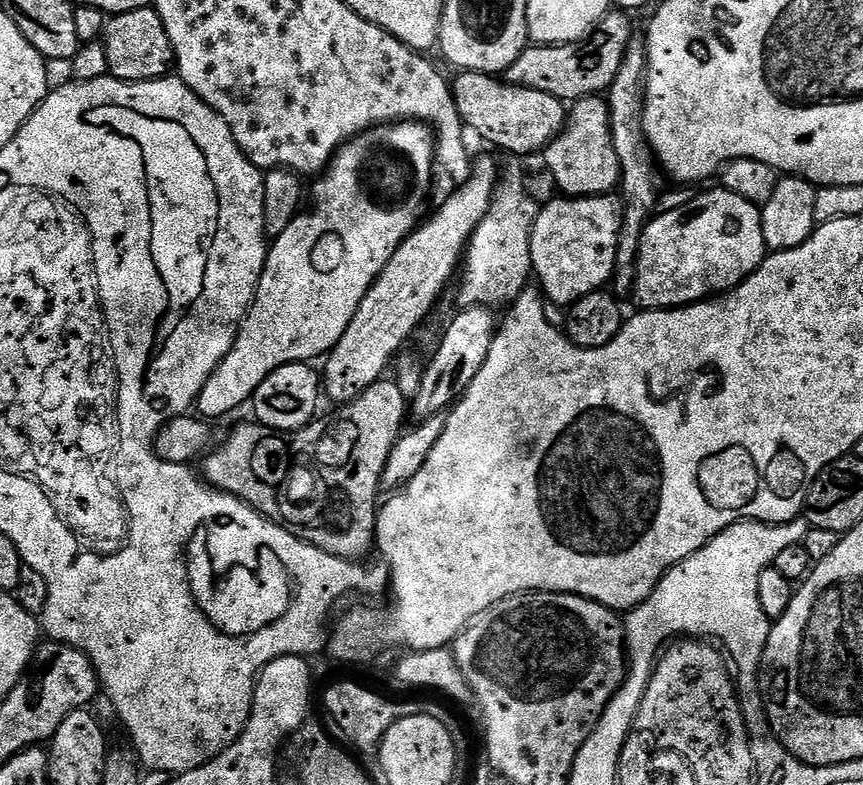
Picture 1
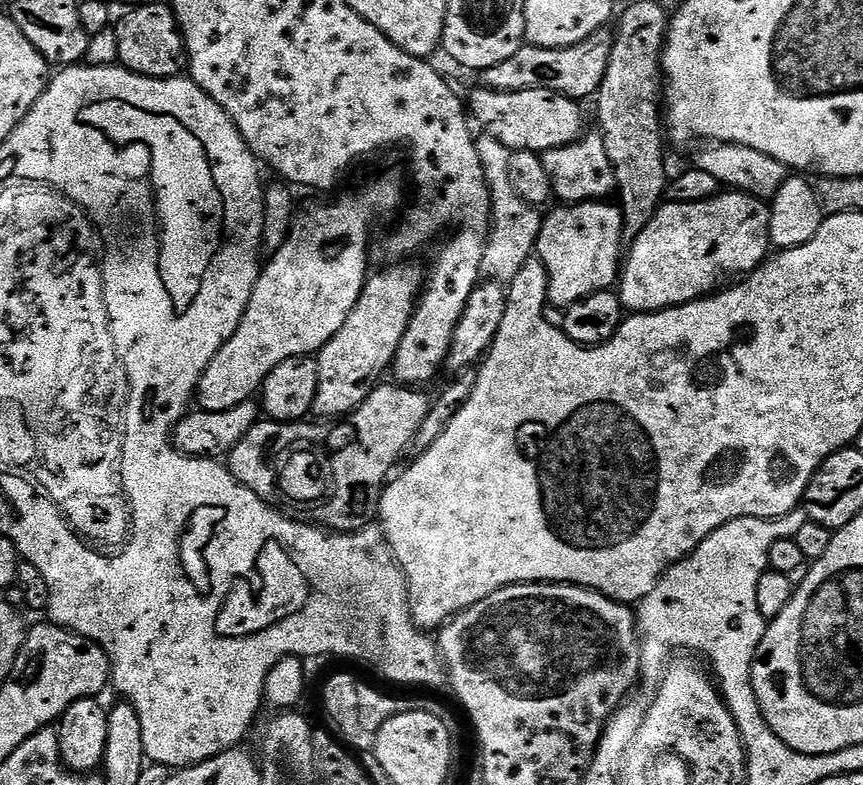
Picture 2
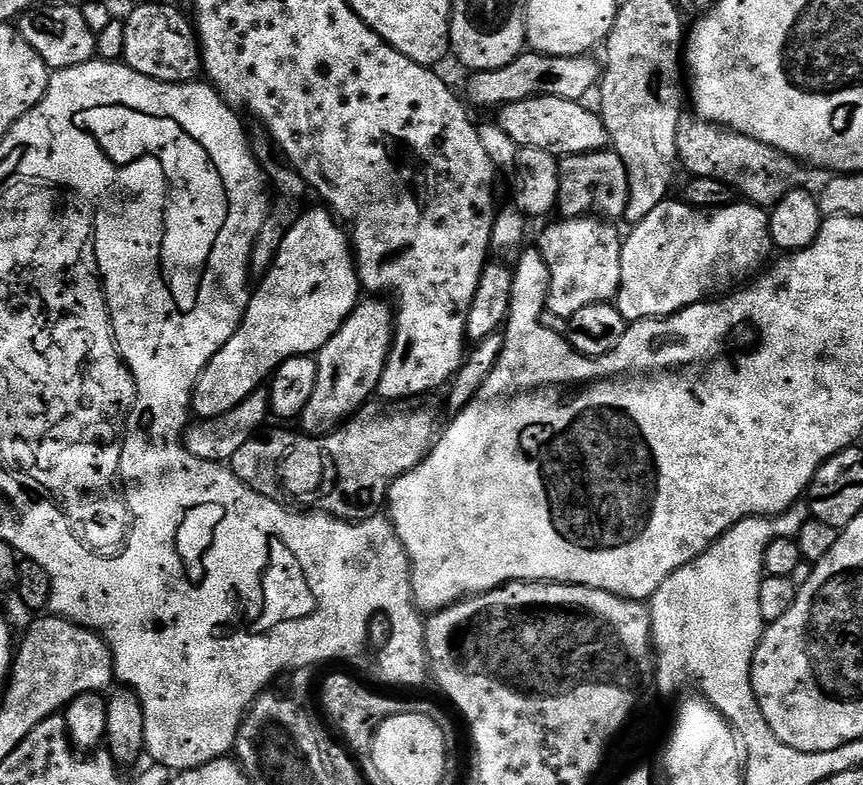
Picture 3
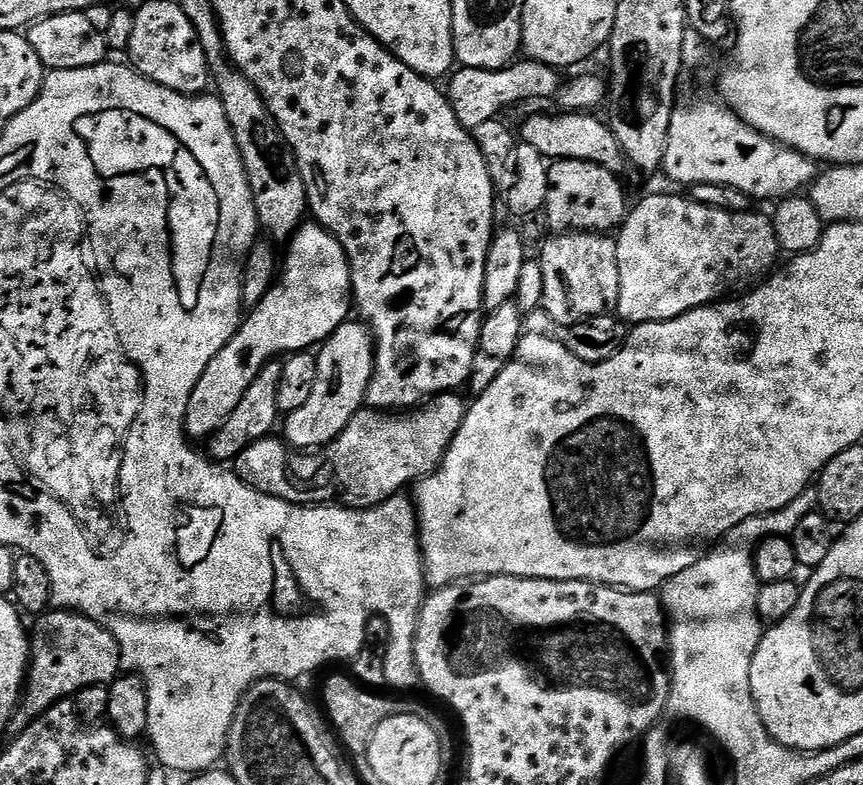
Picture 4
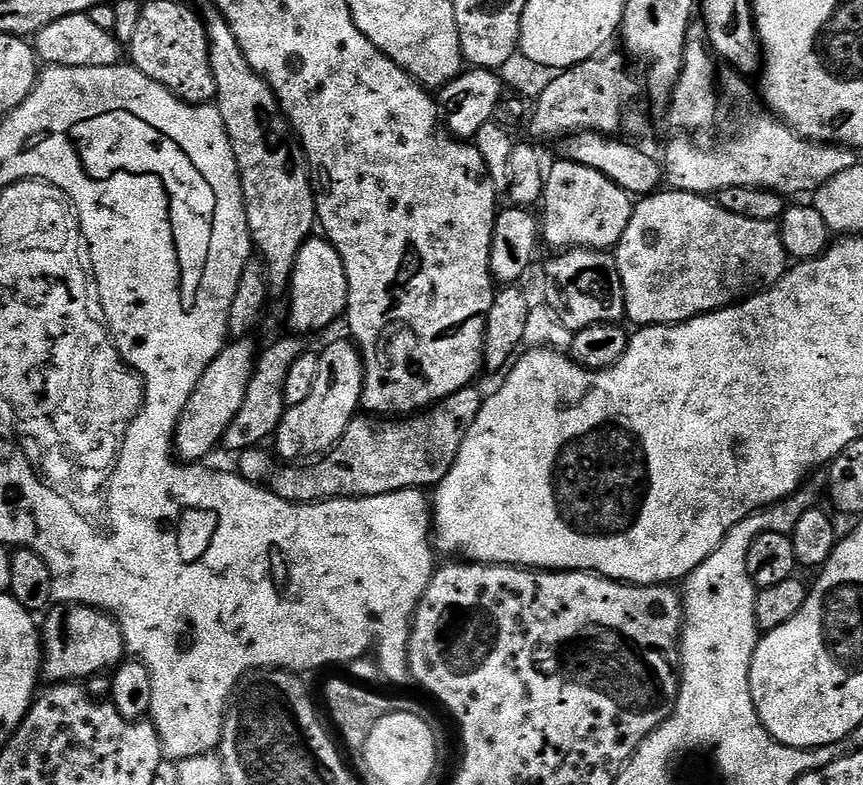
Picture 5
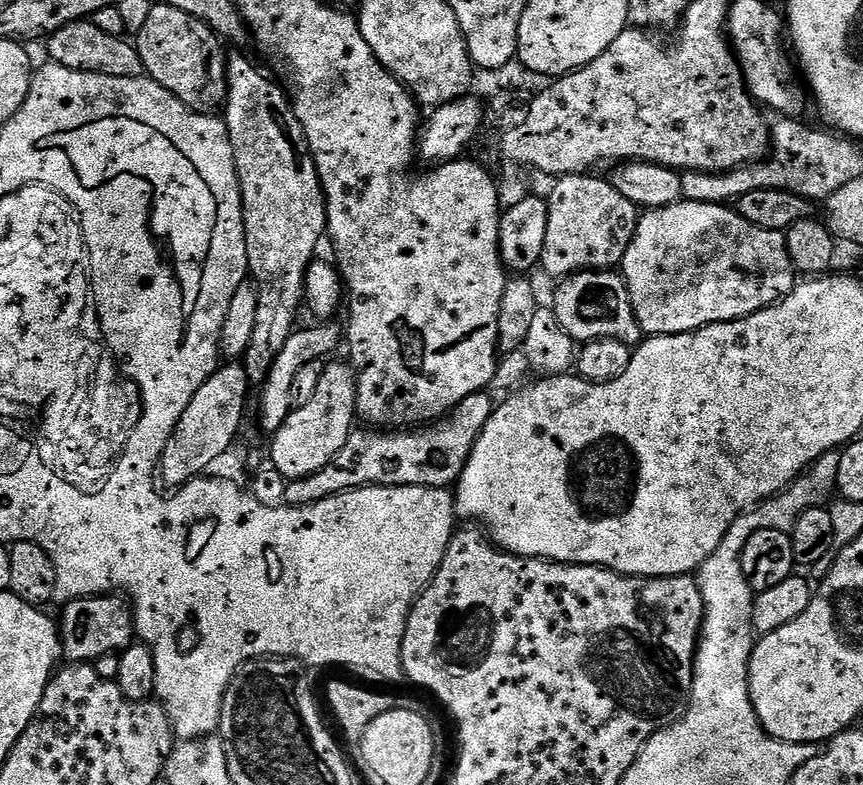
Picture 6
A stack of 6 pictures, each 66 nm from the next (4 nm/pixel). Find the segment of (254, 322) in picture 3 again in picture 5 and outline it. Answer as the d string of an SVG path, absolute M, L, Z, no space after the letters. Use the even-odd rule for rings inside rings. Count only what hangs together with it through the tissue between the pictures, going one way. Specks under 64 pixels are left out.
M309 238L302 250L298 250L292 283L288 286L286 296L289 299L288 320L292 323L293 333L320 332L330 327L339 316L341 319L348 307L348 283L344 263L336 247L323 238ZM236 338L231 341L210 362L206 374L194 386L186 410L182 410L179 420L174 424L174 452L184 462L204 462L217 447L221 447L227 427L234 422L236 415L246 400L248 383L256 368L258 348L251 344L251 339Z

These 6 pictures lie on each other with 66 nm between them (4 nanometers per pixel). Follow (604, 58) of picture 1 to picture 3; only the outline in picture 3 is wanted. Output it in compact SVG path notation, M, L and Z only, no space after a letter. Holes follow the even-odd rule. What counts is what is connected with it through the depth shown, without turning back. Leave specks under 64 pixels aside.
M525 50L514 62L489 72L472 72L468 80L467 99L480 108L499 109L505 104L522 102L531 96L553 96L567 100L585 99L588 91L597 87L602 75L599 63L592 61L591 55L583 56L544 56L541 52Z

